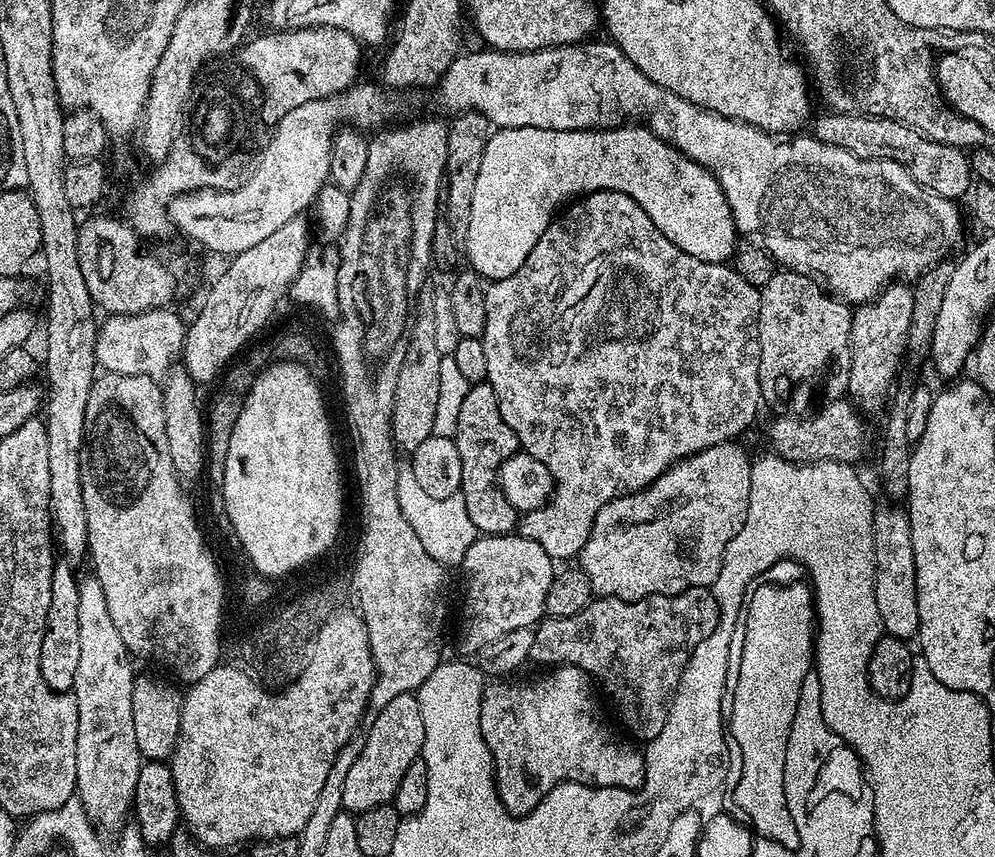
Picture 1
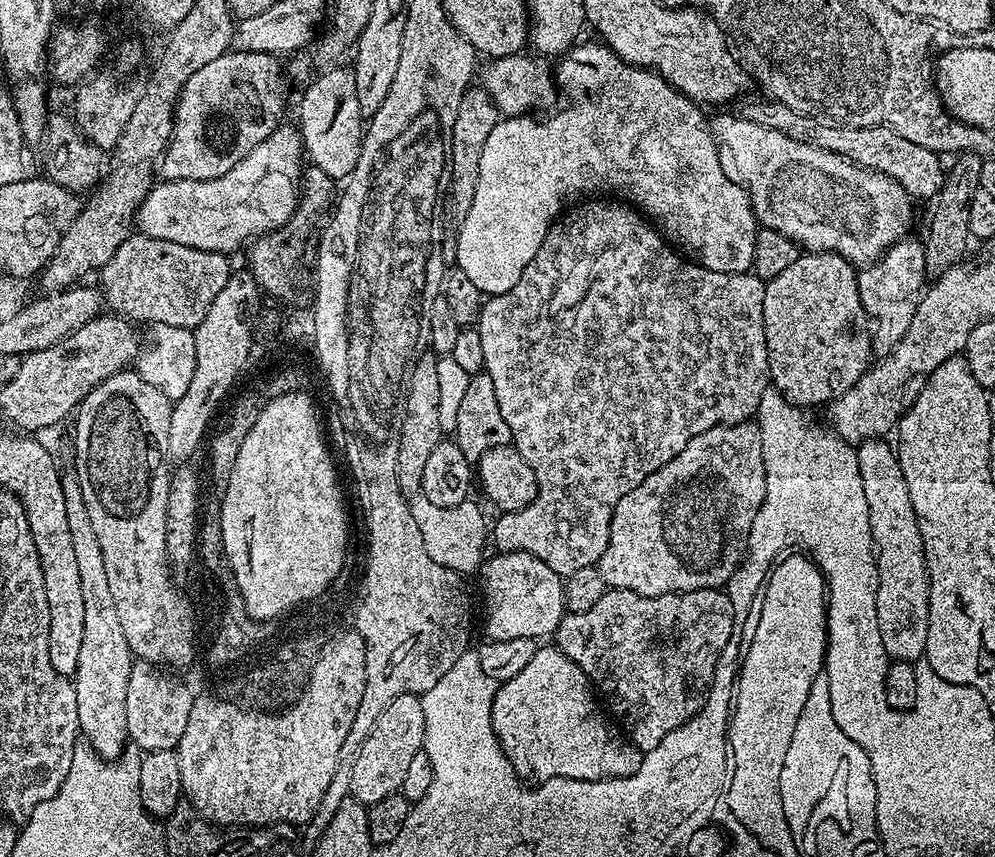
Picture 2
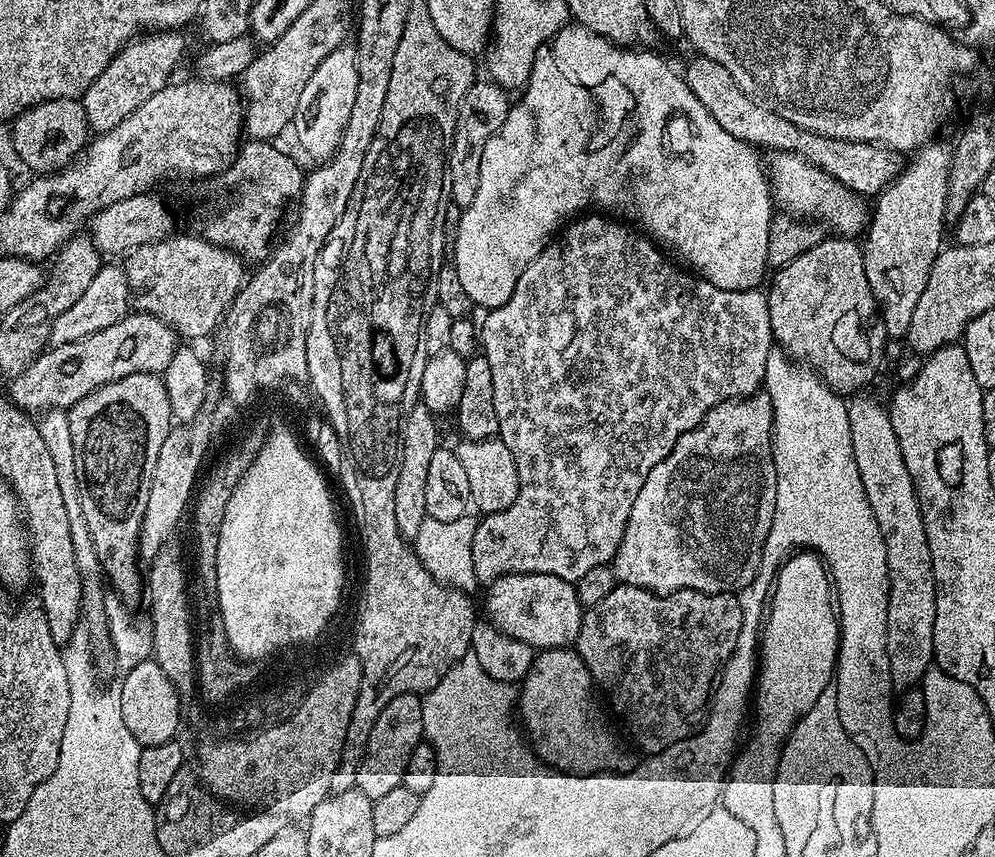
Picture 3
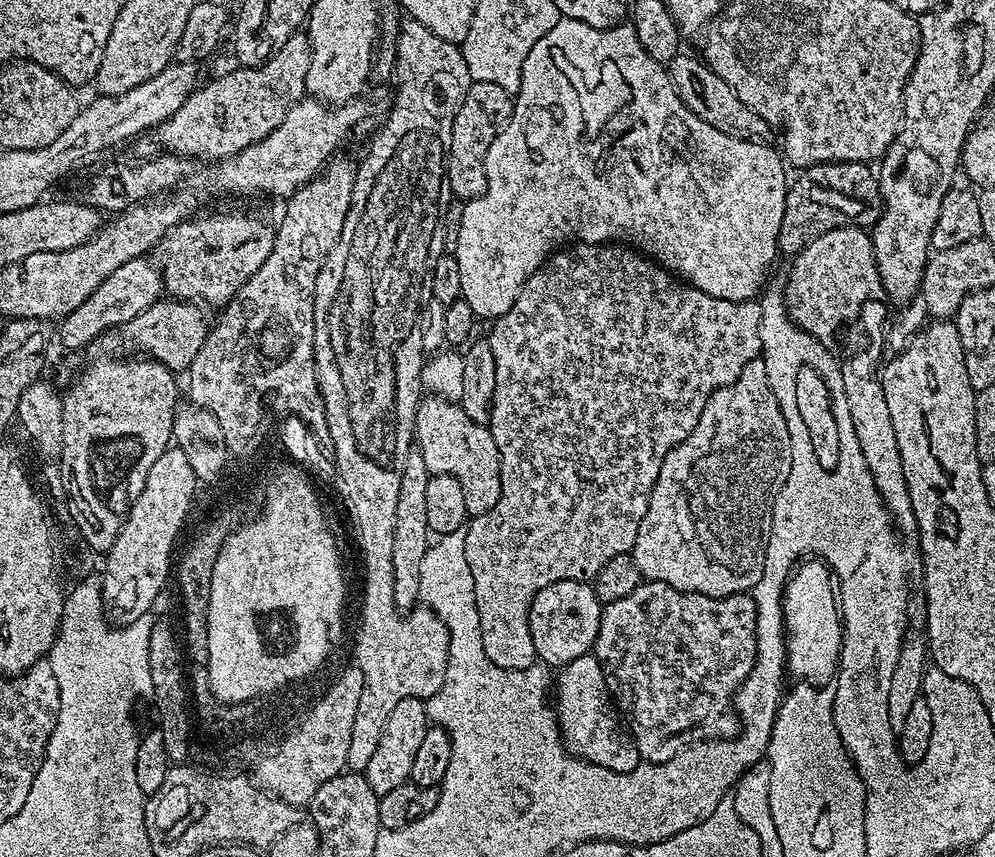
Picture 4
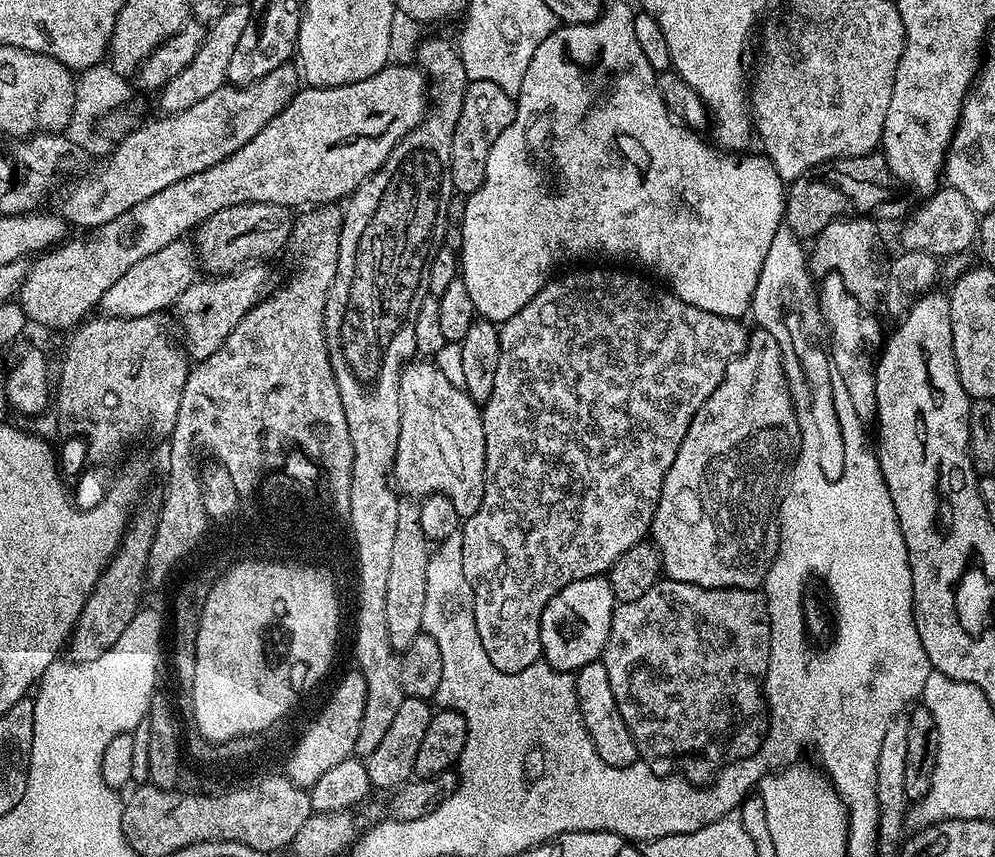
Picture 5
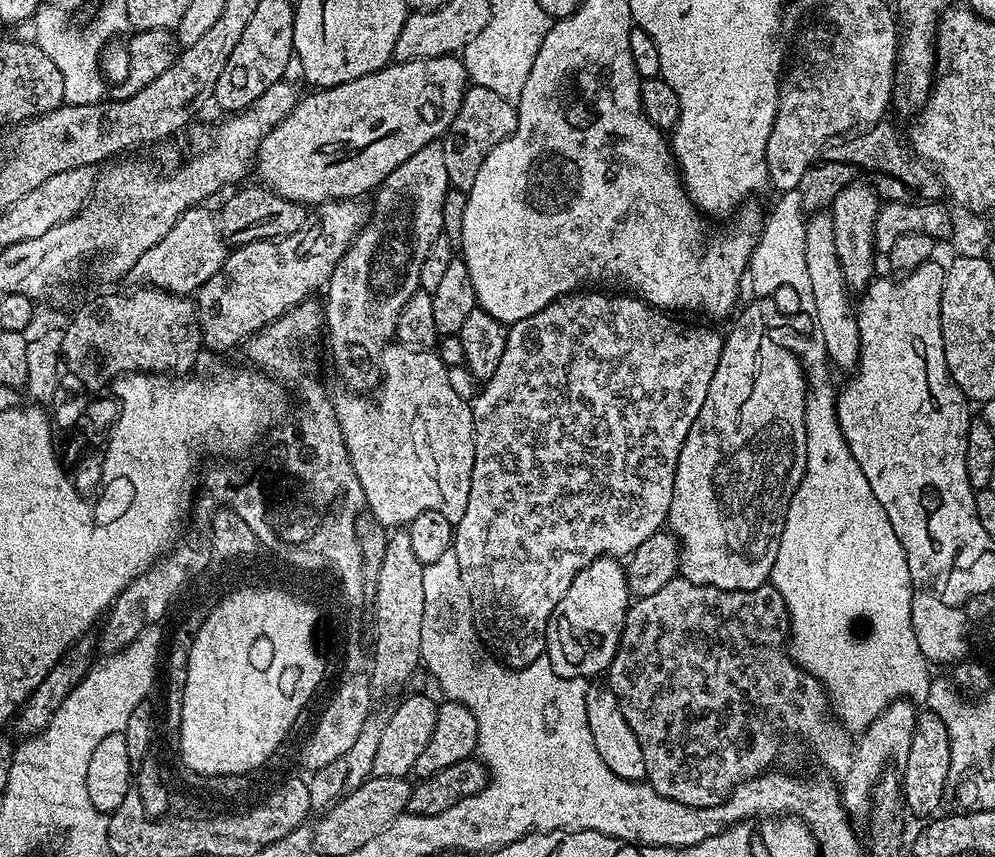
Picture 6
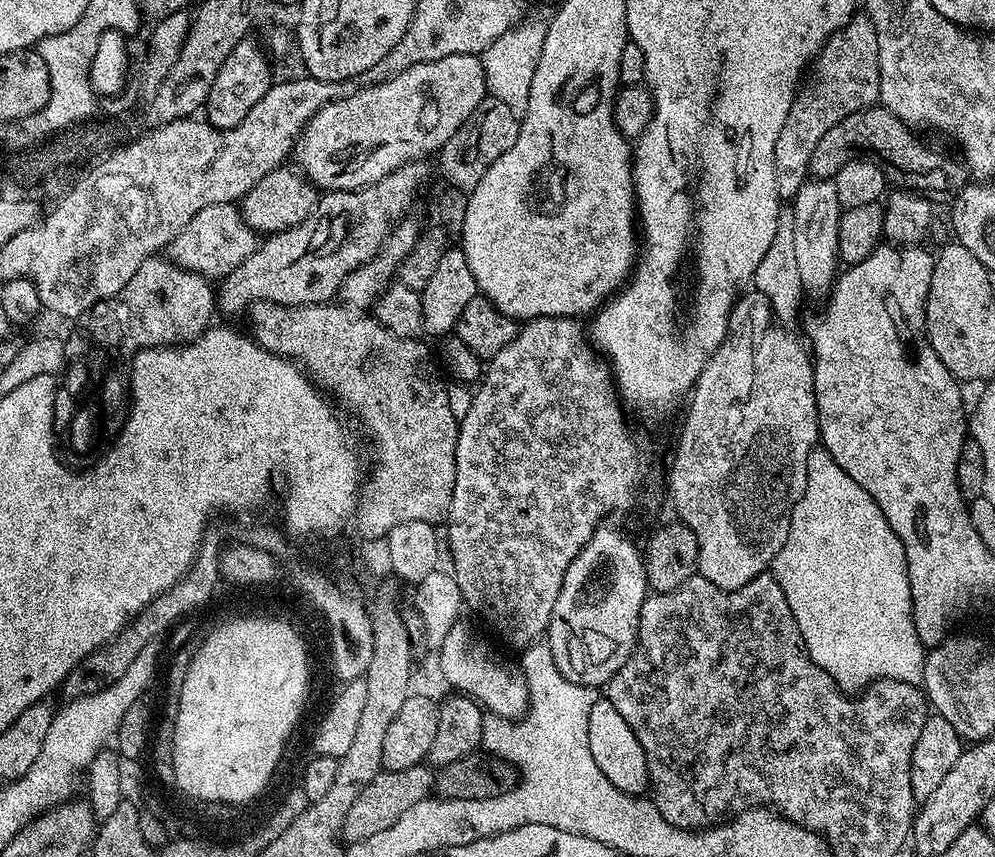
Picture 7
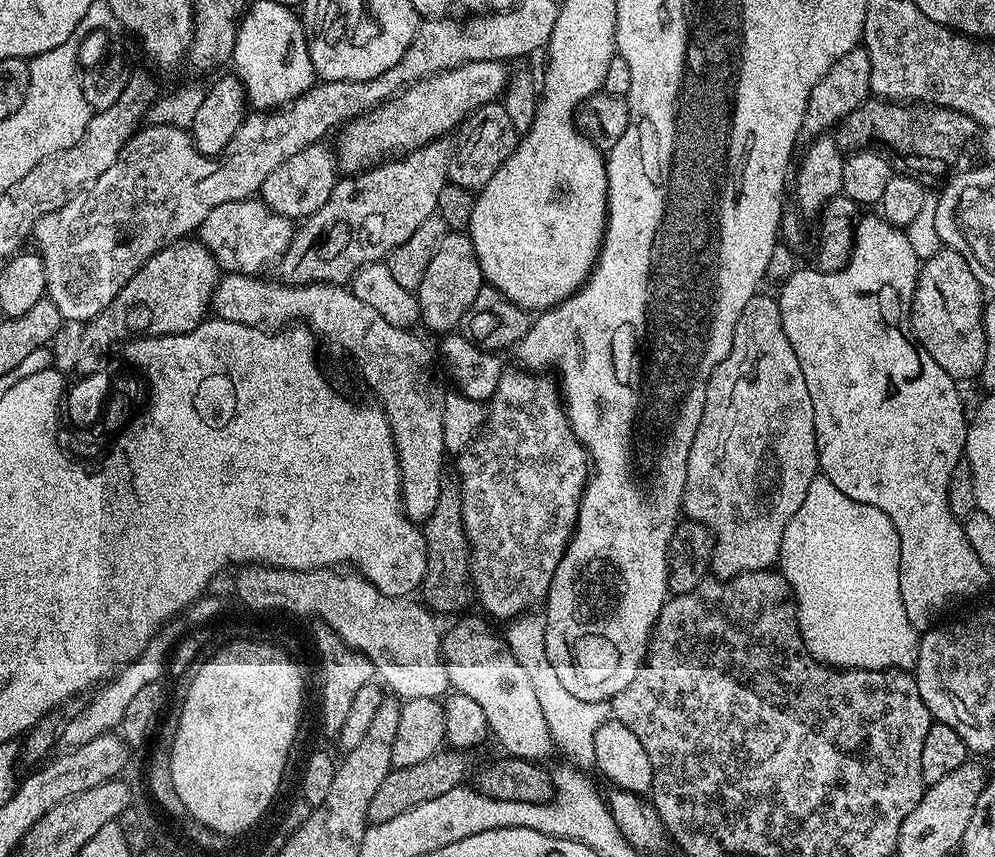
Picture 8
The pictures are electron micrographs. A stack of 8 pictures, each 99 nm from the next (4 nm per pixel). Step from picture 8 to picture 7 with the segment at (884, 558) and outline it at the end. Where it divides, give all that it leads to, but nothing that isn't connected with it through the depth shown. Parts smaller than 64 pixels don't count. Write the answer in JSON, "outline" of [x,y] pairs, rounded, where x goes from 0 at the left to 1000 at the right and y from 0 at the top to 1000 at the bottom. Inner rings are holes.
{"outline":[[[827,522],[817,523],[812,531],[810,572],[798,590],[792,630],[782,642],[774,665],[782,665],[779,673],[786,674],[780,678],[794,705],[814,768],[832,783],[849,810],[863,809],[880,793],[928,799],[931,757],[919,735],[915,674],[907,632],[894,609],[890,609],[882,586]],[[794,667],[818,667],[818,677],[794,677],[800,672]]]}

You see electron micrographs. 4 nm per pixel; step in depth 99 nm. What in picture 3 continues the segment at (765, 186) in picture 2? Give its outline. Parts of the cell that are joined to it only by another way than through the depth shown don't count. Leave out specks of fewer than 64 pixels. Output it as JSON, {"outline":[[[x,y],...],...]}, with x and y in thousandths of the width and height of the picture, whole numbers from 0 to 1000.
{"outline":[[[776,177],[770,187],[772,221],[776,224],[776,237],[785,249],[807,258],[819,259],[829,267],[837,266],[844,278],[860,278],[871,267],[874,243],[869,230],[854,222],[822,194],[810,189],[797,177]]]}

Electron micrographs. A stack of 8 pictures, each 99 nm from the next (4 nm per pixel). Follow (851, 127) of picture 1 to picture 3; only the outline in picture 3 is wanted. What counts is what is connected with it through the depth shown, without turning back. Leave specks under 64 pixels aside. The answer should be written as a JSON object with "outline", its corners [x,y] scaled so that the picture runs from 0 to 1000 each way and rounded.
{"outline":[[[703,63],[696,67],[696,70],[685,79],[687,93],[693,105],[697,105],[697,114],[702,114],[702,119],[706,119],[710,128],[714,128],[718,142],[722,142],[722,147],[726,147],[730,156],[738,156],[738,161],[765,174],[802,180],[810,189],[822,194],[830,203],[834,203],[839,210],[869,231],[876,231],[887,224],[909,195],[910,183],[896,173],[889,173],[887,168],[830,161],[826,156],[806,152],[806,147],[798,147],[798,142],[786,138],[786,133],[778,133],[778,128],[754,114],[754,110],[750,110],[746,100],[742,100],[742,96],[734,91],[734,85],[727,77],[722,77],[722,72]]]}

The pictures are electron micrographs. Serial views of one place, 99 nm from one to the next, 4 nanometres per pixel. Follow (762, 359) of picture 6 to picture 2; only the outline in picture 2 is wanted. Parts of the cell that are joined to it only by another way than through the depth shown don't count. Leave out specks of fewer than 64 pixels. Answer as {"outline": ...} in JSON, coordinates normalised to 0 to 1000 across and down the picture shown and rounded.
{"outline":[[[748,490],[744,495],[719,495],[714,502],[702,506],[702,511],[693,511],[693,516],[689,516],[689,522],[677,530],[677,534],[673,534],[669,544],[657,548],[657,553],[653,553],[653,558],[649,558],[645,567],[637,567],[637,572],[633,572],[633,576],[629,576],[629,581],[625,581],[621,590],[617,590],[617,600],[613,604],[611,636],[601,659],[605,674],[611,680],[612,686],[637,688],[637,693],[646,695],[696,691],[703,686],[727,687],[748,651],[754,614],[766,590],[766,581],[770,581],[770,544],[766,539],[766,506],[762,497],[756,490]]]}

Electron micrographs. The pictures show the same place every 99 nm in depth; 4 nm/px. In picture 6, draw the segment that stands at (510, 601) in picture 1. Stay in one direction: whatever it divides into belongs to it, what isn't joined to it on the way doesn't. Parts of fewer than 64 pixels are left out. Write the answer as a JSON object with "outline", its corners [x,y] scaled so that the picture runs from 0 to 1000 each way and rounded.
{"outline":[[[604,649],[602,653],[593,656],[593,660],[589,660],[589,665],[582,667],[577,674],[573,688],[569,688],[569,693],[565,693],[565,702],[561,702],[561,707],[557,707],[557,716],[551,727],[549,764],[559,785],[569,791],[581,791],[582,789],[599,791],[595,789],[601,788],[602,784],[603,788],[610,785],[623,753],[632,704],[633,692],[627,669],[627,658],[622,652]]]}

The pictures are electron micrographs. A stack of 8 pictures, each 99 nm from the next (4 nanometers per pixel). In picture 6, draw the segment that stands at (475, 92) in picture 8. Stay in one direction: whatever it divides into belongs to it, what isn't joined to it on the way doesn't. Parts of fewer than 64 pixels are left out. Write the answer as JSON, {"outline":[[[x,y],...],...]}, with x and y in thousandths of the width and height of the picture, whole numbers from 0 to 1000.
{"outline":[[[455,63],[431,70],[391,72],[378,84],[356,91],[356,96],[311,106],[311,112],[303,111],[295,128],[263,161],[261,174],[257,176],[255,205],[257,201],[261,209],[258,211],[264,218],[307,240],[369,230],[369,224],[371,228],[381,219],[412,180],[420,180],[424,170],[439,167],[445,160],[456,142],[471,102],[466,71]]]}

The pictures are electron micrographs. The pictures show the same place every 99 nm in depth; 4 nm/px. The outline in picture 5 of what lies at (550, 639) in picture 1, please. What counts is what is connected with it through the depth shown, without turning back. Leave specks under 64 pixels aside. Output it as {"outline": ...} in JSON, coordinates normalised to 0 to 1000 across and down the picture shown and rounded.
{"outline":[[[664,674],[657,684],[653,684],[653,688],[649,688],[649,693],[645,693],[645,698],[637,698],[637,702],[628,705],[620,704],[615,713],[613,744],[609,744],[605,769],[609,777],[609,788],[613,791],[613,805],[617,805],[621,828],[635,855],[642,886],[650,889],[653,898],[657,898],[662,905],[674,905],[683,898],[690,887],[704,882],[705,908],[703,909],[712,912],[717,909],[719,902],[732,891],[757,882],[763,875],[764,865],[768,862],[770,853],[770,844],[768,845],[770,823],[766,799],[772,781],[773,761],[772,701],[765,690],[758,686],[707,686],[689,679]]]}

